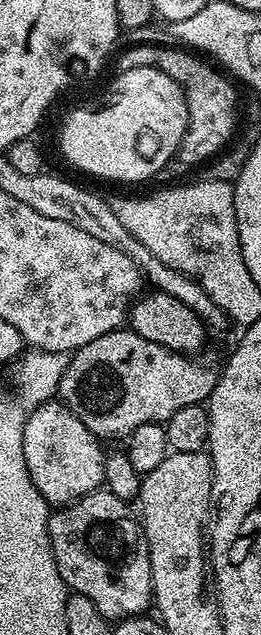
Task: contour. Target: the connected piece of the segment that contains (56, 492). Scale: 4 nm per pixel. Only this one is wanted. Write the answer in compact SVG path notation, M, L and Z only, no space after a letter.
M59 399L47 400L40 404L33 412L29 412L28 421L24 423L22 434L22 454L26 454L26 470L30 470L30 478L34 486L38 486L38 494L50 506L67 506L76 500L81 500L86 494L97 491L104 484L104 457L105 449L101 441L66 405L61 404Z

